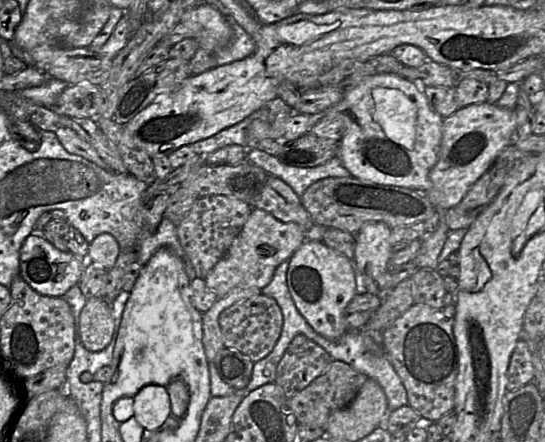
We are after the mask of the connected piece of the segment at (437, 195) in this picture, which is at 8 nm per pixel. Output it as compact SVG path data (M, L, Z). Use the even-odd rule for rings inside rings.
M487 102L459 108L445 118L439 158L430 172L430 189L426 192L431 203L437 209L444 210L449 210L460 203L471 186L512 142L516 124L515 110Z

